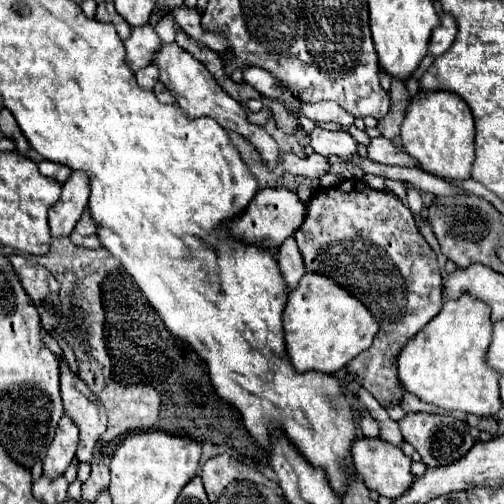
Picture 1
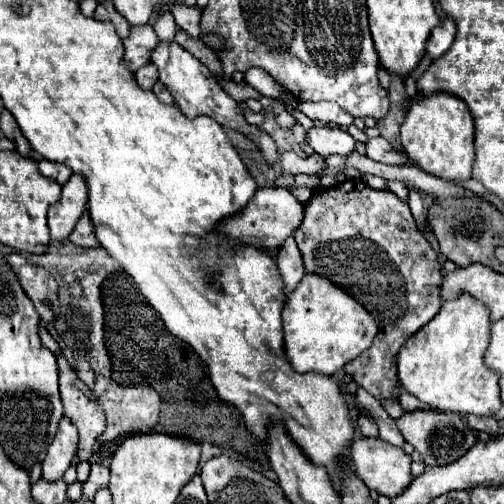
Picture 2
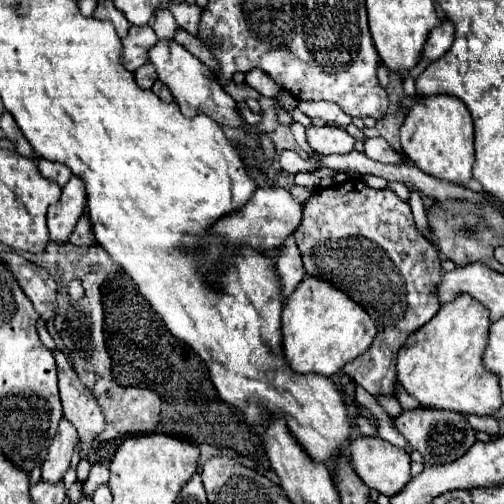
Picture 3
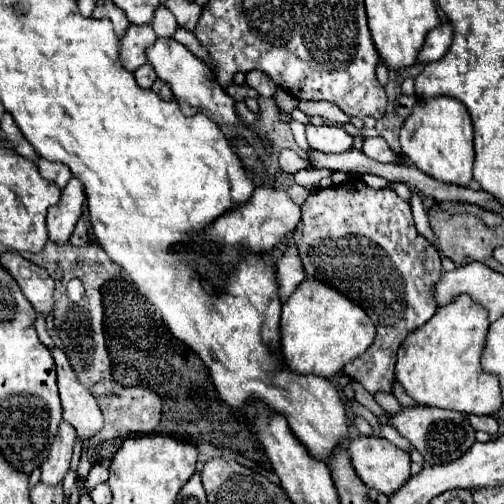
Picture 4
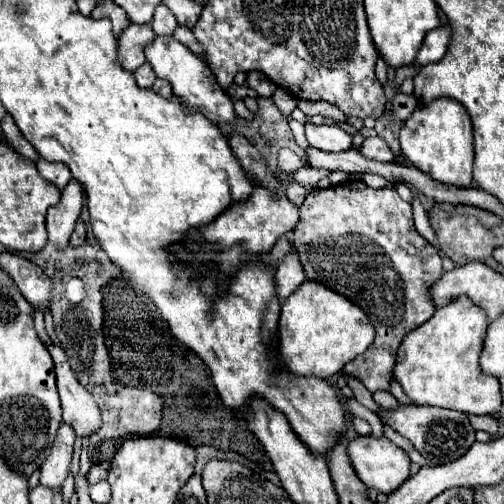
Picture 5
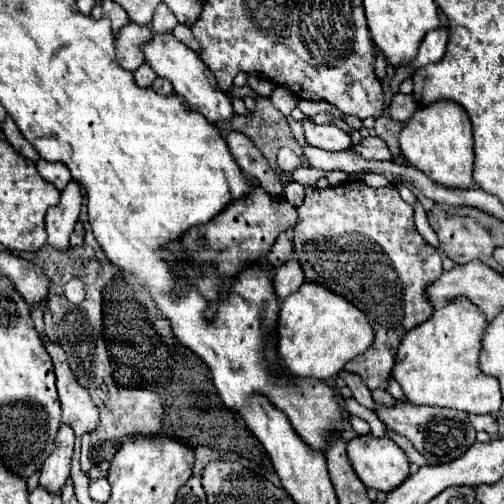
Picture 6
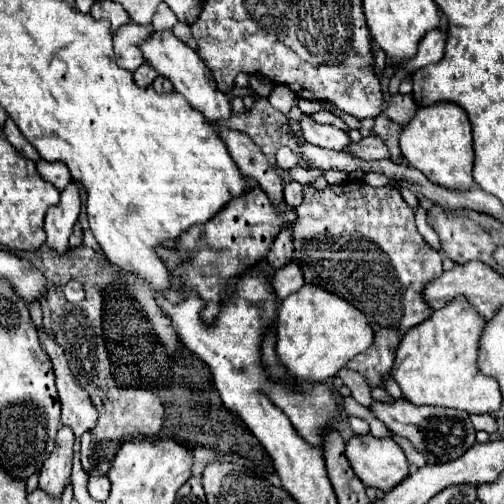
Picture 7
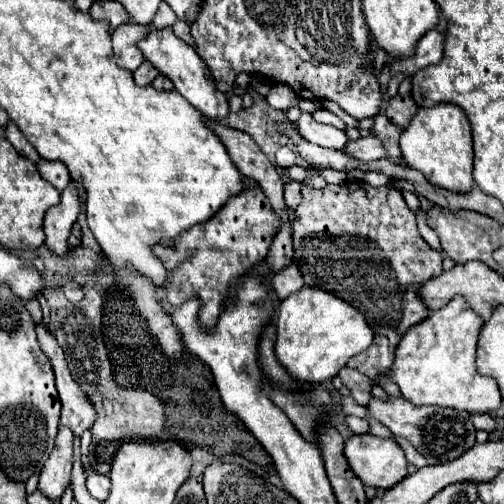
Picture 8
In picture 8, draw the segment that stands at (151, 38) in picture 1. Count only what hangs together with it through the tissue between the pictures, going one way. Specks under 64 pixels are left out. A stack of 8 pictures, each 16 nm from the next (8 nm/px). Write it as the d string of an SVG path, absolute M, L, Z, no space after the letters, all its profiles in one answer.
M122 24L120 28L114 30L112 42L114 42L114 56L120 68L126 68L134 72L142 62L144 56L138 48L138 42L148 36L150 26L140 26L140 24Z

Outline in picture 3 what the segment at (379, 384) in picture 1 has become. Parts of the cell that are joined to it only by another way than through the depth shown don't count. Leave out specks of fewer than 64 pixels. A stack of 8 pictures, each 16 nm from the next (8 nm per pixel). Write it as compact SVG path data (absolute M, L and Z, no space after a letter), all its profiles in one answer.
M346 180L342 184L314 190L304 204L304 218L294 232L298 250L304 260L306 274L328 278L336 288L364 306L374 318L378 334L372 346L348 362L344 372L352 376L372 396L396 396L396 354L410 334L422 328L440 310L438 284L442 282L442 266L434 246L418 232L410 206L392 190L374 190L362 180Z

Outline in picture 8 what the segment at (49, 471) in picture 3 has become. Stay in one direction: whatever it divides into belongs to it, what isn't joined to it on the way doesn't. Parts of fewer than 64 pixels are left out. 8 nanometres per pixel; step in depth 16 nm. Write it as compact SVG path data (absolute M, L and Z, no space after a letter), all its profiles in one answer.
M60 428L56 436L56 446L48 460L44 462L44 468L40 472L40 484L38 488L52 500L62 498L66 486L70 484L70 472L72 472L72 442L74 434L70 428Z

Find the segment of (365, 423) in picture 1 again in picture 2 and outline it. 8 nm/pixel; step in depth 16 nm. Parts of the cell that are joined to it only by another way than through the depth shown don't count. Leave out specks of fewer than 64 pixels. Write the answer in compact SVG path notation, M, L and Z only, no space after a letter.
M362 416L358 420L358 428L360 428L362 436L378 436L378 424L370 416Z

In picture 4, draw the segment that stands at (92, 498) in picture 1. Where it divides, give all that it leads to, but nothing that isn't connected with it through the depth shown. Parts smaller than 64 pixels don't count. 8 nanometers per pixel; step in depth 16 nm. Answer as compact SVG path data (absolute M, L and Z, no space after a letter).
M92 464L92 470L90 470L88 478L86 478L86 490L92 492L92 488L96 484L102 484L106 480L108 480L108 468L104 468L102 464Z

